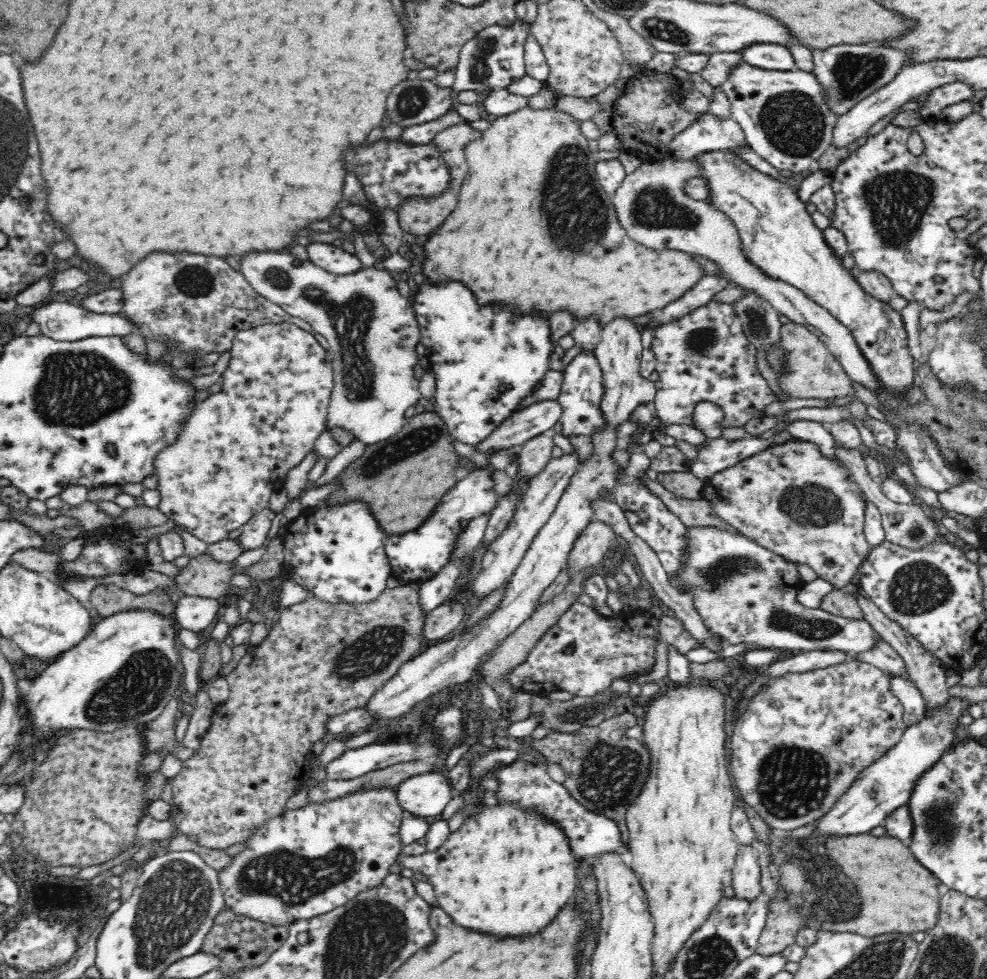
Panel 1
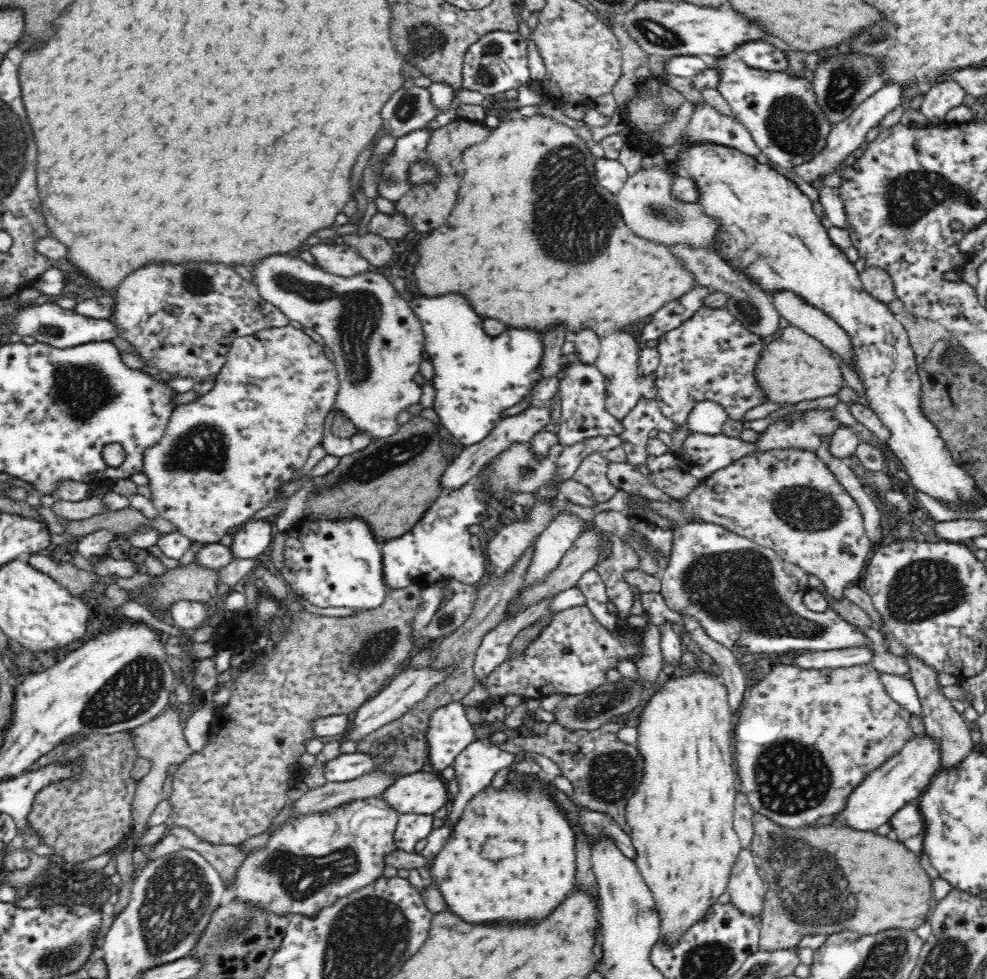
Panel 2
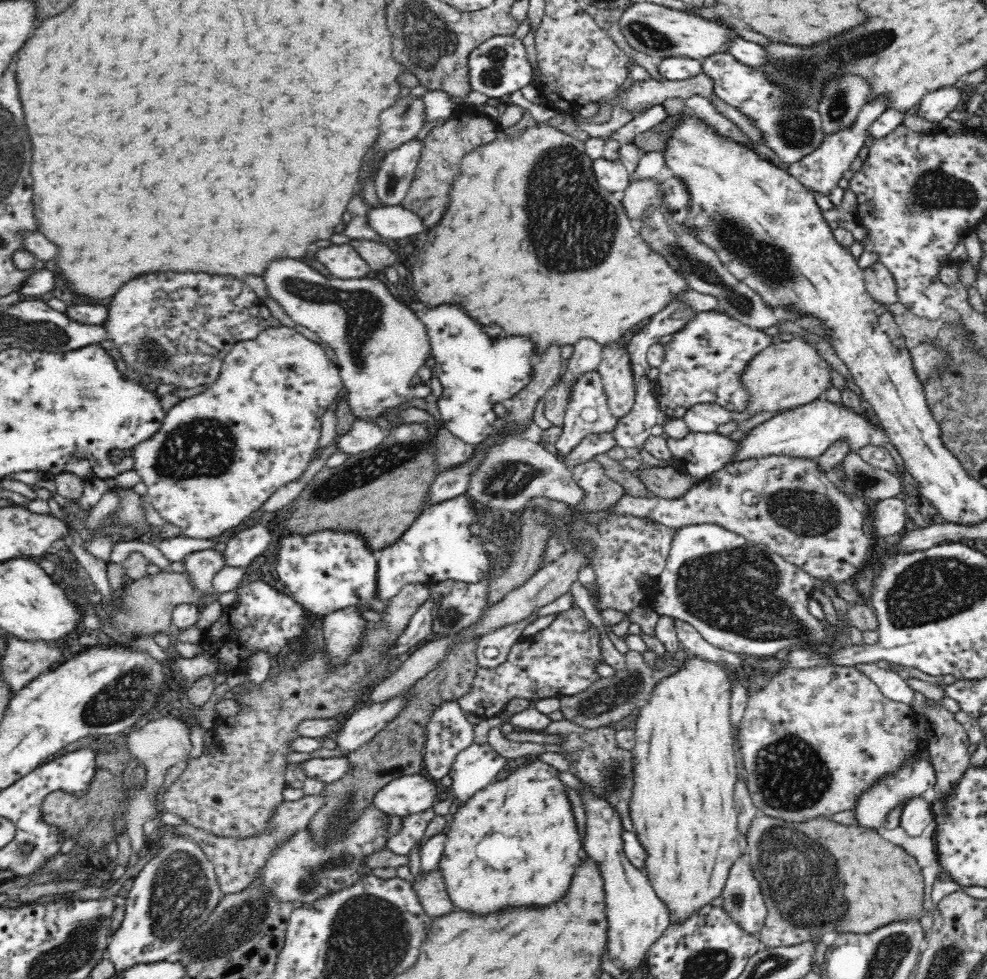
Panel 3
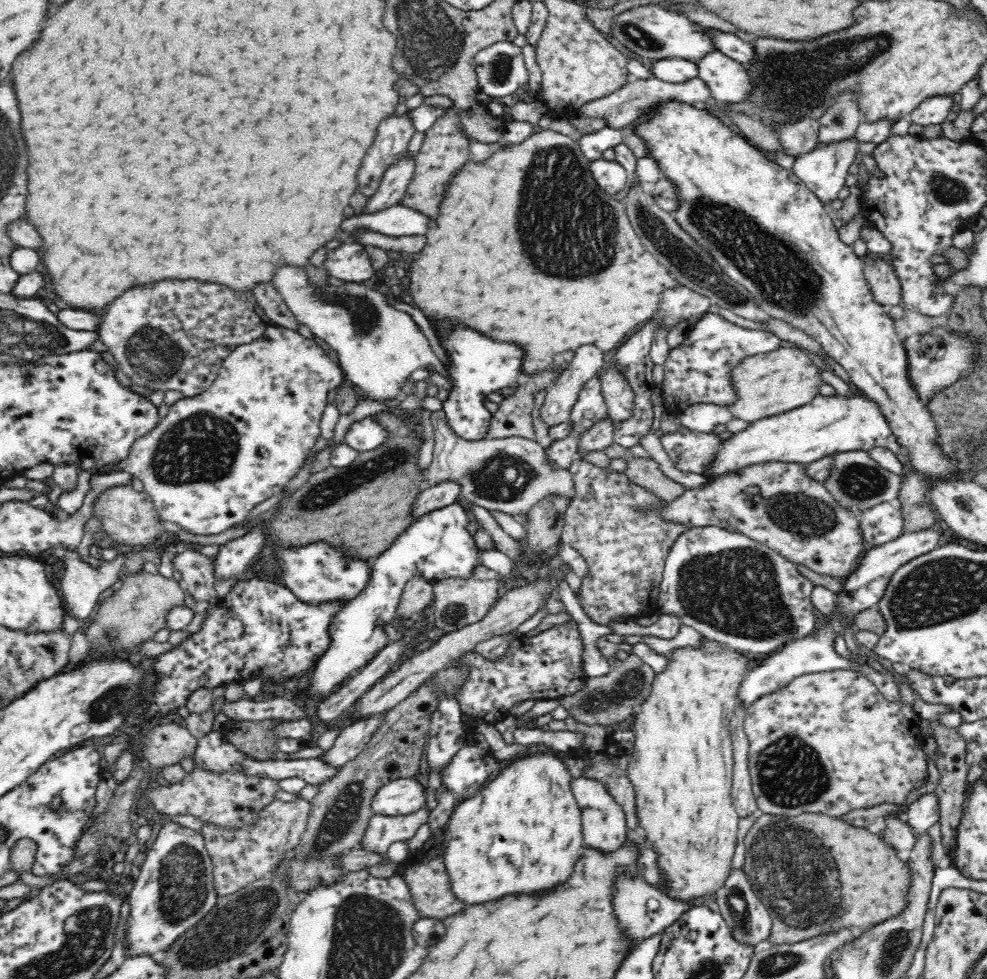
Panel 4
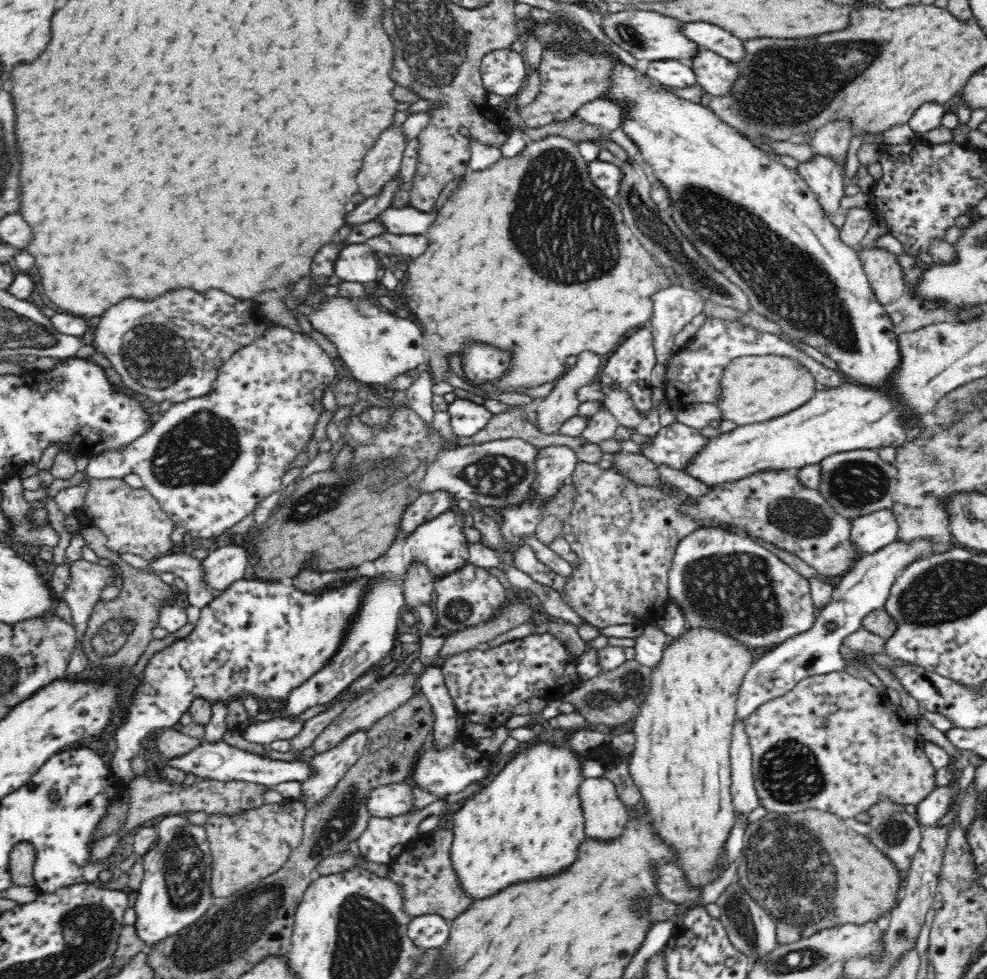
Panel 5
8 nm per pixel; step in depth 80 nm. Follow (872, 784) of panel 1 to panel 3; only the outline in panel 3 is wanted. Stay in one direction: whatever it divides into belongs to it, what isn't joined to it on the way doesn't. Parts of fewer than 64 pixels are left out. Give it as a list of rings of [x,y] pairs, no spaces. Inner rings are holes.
[[[920,758],[920,760],[914,762],[914,764],[900,767],[897,773],[880,779],[873,787],[870,787],[860,795],[855,806],[856,818],[858,818],[859,824],[868,828],[880,826],[880,824],[886,820],[886,814],[888,814],[898,802],[902,802],[902,798],[922,796],[926,790],[930,790],[930,788],[934,786],[935,782],[936,773],[934,773],[934,767],[931,766],[931,762],[924,760],[924,758]]]

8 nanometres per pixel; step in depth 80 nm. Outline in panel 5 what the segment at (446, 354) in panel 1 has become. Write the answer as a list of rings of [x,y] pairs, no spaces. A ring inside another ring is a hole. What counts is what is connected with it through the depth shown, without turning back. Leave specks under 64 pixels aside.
[[[472,344],[464,354],[465,378],[471,384],[488,384],[502,376],[504,370],[508,370],[508,364],[508,352],[484,344]],[[460,397],[446,404],[444,408],[450,414],[454,434],[462,437],[478,434],[488,424],[491,417],[482,404],[460,399]]]

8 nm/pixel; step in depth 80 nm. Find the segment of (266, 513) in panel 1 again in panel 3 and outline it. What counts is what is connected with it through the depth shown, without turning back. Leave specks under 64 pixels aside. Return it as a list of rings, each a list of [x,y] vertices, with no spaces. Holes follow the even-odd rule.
[[[266,523],[254,525],[233,535],[225,544],[225,550],[222,552],[224,567],[245,569],[252,564],[254,558],[258,558],[258,556],[264,554],[264,550],[270,546],[270,542],[272,542],[272,534],[271,531],[266,528]]]

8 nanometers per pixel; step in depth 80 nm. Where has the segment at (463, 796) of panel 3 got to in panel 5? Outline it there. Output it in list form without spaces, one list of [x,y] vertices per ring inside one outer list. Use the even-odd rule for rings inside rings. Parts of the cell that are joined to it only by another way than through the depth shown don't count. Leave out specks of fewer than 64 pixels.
[[[461,739],[446,747],[436,747],[429,741],[414,762],[410,775],[411,780],[419,789],[433,794],[437,799],[446,798],[449,794],[462,792],[466,786],[470,786],[478,780],[482,781],[492,762],[493,756],[464,746]]]

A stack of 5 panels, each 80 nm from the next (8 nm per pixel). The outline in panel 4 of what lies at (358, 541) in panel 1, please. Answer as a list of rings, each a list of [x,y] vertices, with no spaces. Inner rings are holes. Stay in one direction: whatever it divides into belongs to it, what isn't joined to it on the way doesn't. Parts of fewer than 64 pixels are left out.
[[[322,541],[295,549],[280,549],[277,562],[283,572],[284,584],[302,602],[308,604],[320,604],[338,598],[353,599],[366,588],[370,580],[370,560],[346,559],[342,547],[332,547]]]

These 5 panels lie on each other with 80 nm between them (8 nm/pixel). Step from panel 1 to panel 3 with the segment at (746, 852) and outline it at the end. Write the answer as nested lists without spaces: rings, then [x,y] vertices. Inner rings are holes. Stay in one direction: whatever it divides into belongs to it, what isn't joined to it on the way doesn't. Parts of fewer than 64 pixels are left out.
[[[739,858],[732,865],[720,897],[730,920],[738,923],[746,935],[758,936],[767,919],[767,906],[748,858]]]

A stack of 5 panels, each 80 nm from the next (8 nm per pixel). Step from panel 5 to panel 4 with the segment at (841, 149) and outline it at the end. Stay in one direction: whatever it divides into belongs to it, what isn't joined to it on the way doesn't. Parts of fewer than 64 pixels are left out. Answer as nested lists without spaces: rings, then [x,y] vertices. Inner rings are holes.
[[[850,91],[840,95],[819,120],[818,147],[840,144],[854,137],[856,128],[862,120],[854,98],[856,95]]]

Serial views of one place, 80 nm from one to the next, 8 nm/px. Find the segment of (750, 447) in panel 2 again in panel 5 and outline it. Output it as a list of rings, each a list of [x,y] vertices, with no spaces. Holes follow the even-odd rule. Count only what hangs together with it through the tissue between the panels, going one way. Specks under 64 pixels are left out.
[[[674,422],[670,426],[662,426],[654,436],[648,437],[640,444],[640,454],[656,464],[656,467],[668,465],[673,469],[684,468],[696,452],[700,452],[706,444],[700,430]]]

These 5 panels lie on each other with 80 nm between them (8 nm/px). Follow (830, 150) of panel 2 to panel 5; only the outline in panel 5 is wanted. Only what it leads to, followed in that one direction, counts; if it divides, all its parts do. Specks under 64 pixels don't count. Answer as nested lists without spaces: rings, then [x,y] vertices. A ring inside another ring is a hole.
[[[815,154],[814,160],[800,164],[797,172],[808,183],[824,212],[829,215],[842,211],[841,201],[846,187],[843,166],[830,158]]]

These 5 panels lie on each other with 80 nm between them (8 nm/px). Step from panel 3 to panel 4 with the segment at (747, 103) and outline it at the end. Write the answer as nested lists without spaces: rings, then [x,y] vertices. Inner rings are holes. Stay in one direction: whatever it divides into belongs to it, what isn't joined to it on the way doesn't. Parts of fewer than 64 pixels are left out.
[[[720,51],[704,54],[696,60],[695,65],[698,77],[708,85],[715,102],[740,102],[748,92],[752,92],[750,75],[743,64]],[[802,119],[786,123],[778,129],[778,137],[784,153],[795,159],[813,151],[818,145],[819,122],[814,119]]]

